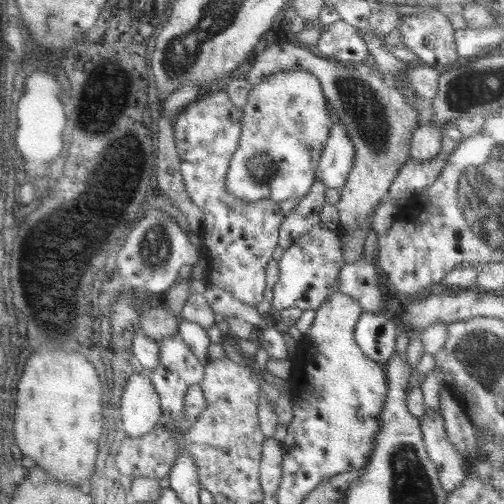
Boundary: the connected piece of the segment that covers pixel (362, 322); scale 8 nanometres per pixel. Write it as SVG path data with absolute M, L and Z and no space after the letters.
M363 311L354 329L357 345L365 356L383 365L395 356L396 337L401 331L396 320L382 313Z

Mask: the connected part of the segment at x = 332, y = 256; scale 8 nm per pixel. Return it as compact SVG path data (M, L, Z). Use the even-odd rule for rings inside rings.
M319 225L300 237L297 243L287 248L278 261L279 279L273 288L272 312L296 307L300 310L316 310L334 293L338 293L338 273L345 265L342 255L342 236Z

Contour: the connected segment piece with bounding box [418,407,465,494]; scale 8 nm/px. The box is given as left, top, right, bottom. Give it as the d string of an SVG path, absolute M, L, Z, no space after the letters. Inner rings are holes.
M425 407L424 414L419 418L429 459L436 465L437 475L444 492L450 494L464 480L465 460L462 453L448 441L444 432L444 422L431 408Z

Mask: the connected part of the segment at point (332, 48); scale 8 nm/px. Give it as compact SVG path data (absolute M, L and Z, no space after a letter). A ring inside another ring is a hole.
M339 21L324 27L323 32L318 38L318 43L313 47L315 54L324 57L325 59L334 59L335 62L361 62L368 55L366 41L361 37L360 32L354 26L346 22Z

